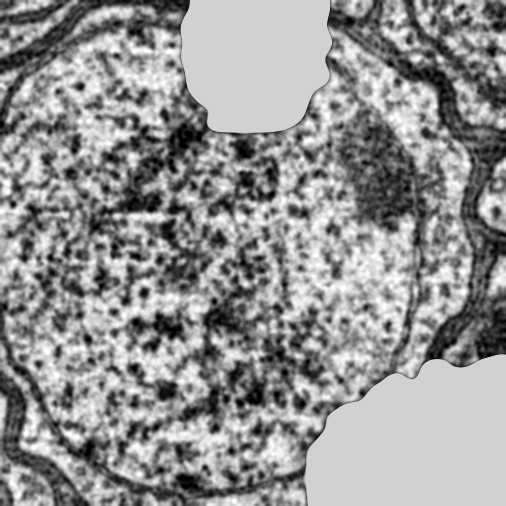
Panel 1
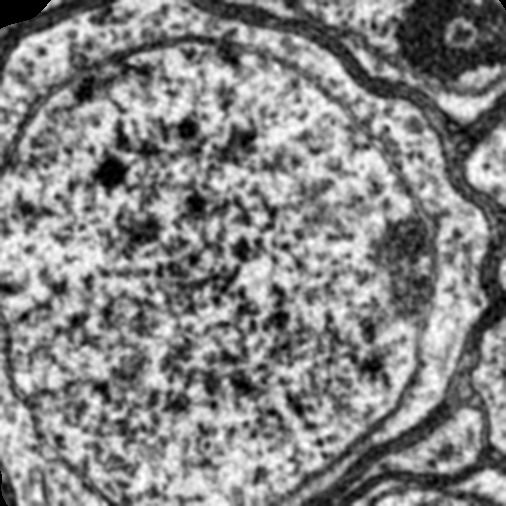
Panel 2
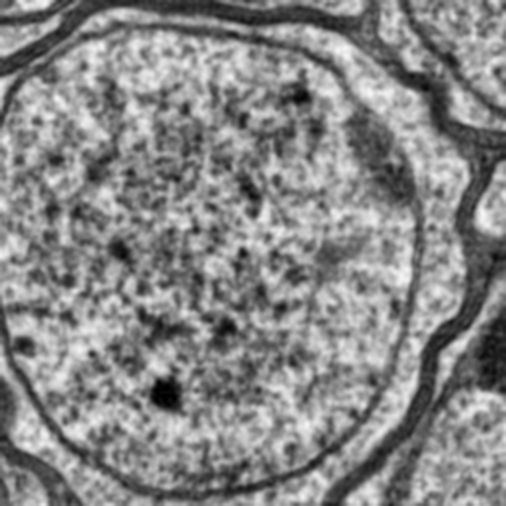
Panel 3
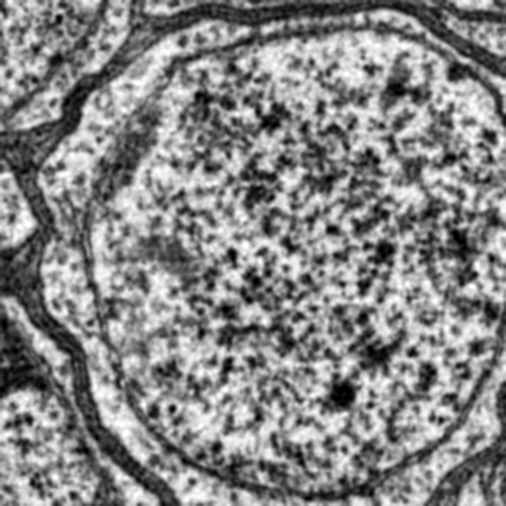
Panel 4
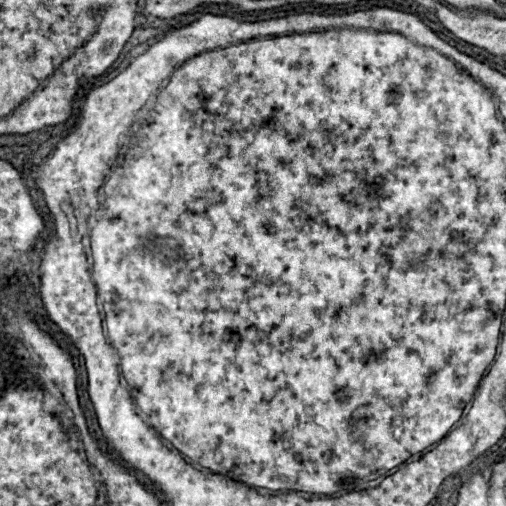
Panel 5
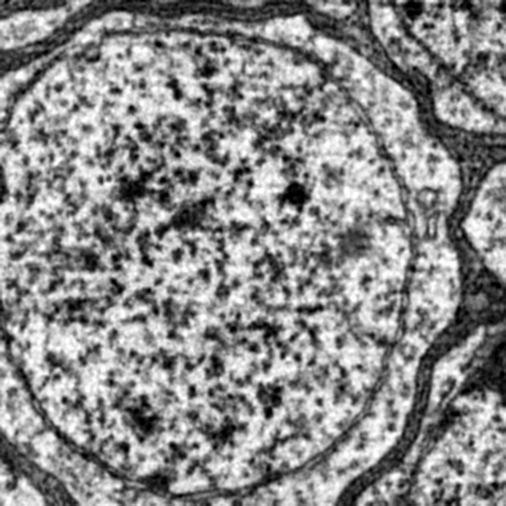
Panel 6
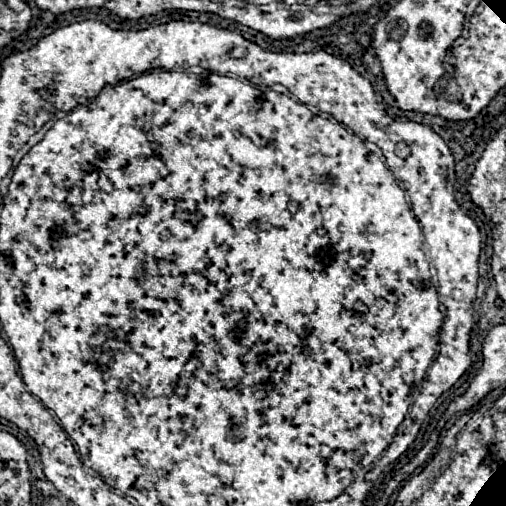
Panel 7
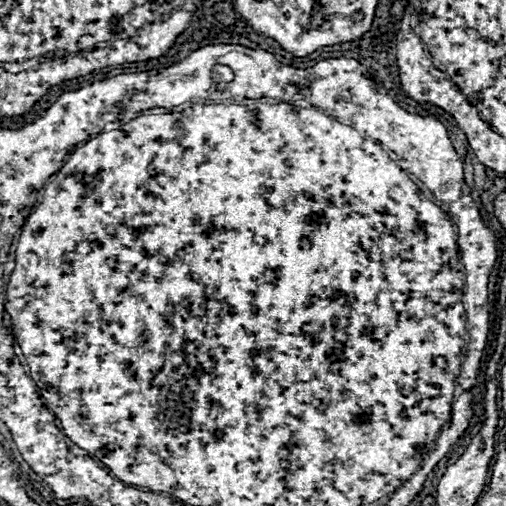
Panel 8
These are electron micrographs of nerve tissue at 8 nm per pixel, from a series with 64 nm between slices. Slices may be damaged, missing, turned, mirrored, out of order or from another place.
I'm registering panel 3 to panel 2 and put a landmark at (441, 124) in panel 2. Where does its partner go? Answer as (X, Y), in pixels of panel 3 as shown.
(479, 273)

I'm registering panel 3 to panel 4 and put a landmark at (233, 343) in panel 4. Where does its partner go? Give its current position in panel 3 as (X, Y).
(272, 343)

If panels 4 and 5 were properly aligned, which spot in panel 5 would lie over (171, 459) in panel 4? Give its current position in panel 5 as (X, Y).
(171, 459)

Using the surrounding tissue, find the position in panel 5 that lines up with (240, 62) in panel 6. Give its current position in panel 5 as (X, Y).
(265, 62)

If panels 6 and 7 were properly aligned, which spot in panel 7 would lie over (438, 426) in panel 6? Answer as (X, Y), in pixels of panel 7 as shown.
(231, 0)

